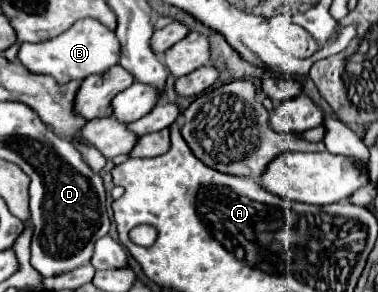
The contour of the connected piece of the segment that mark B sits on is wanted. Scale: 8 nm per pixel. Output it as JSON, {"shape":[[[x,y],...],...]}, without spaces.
{"shape":[[[80,18],[60,36],[38,44],[22,42],[18,50],[18,60],[32,74],[48,74],[58,84],[68,84],[72,80],[84,80],[92,74],[104,74],[108,68],[116,66],[120,60],[120,42],[116,40],[116,34],[104,28],[104,24],[100,24],[98,20]]]}

